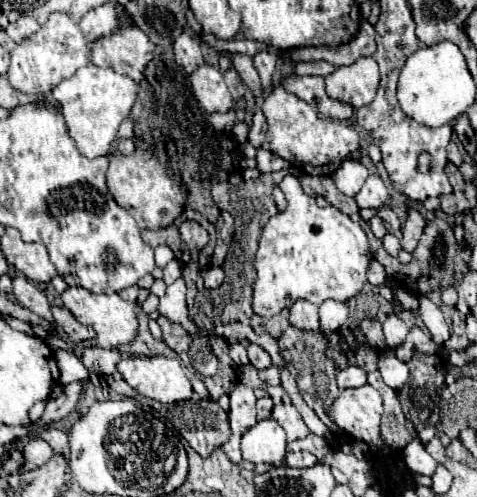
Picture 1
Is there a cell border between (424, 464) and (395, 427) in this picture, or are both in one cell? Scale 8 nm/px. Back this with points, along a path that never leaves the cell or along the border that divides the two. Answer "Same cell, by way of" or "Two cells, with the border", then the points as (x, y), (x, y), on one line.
Two cells, with the border (399, 454), (401, 450), (404, 449), (404, 447), (406, 447), (406, 445), (413, 439), (413, 435), (411, 434), (412, 431)

